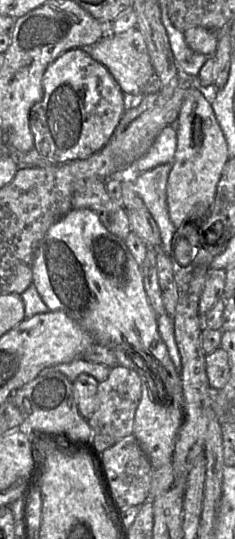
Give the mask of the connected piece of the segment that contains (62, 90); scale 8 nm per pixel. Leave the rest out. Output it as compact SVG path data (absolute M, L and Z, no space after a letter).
M70 49L47 67L42 86L43 98L29 114L34 149L41 156L65 164L86 159L105 146L125 111L125 94L104 65L84 49Z

